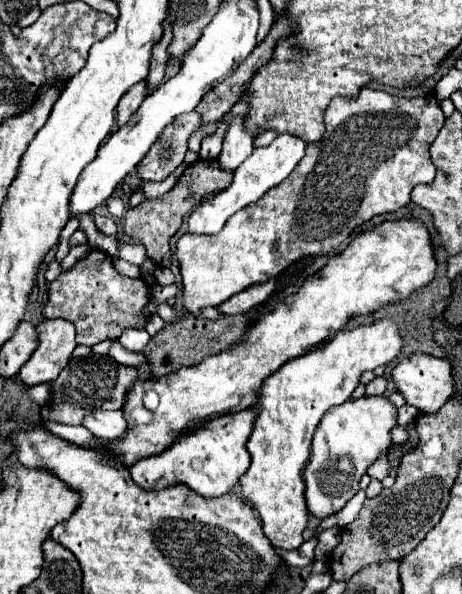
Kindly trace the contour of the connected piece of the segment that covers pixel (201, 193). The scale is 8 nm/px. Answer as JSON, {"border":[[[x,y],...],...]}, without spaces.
{"border":[[[197,160],[195,164],[191,164],[183,172],[177,186],[173,190],[169,190],[165,196],[161,196],[157,200],[145,200],[139,206],[127,210],[127,214],[125,214],[125,234],[139,240],[145,246],[147,256],[155,264],[169,266],[169,240],[181,228],[183,218],[189,216],[193,212],[193,208],[199,206],[205,198],[221,192],[229,184],[231,184],[231,178],[225,172],[219,170],[217,160]]]}

